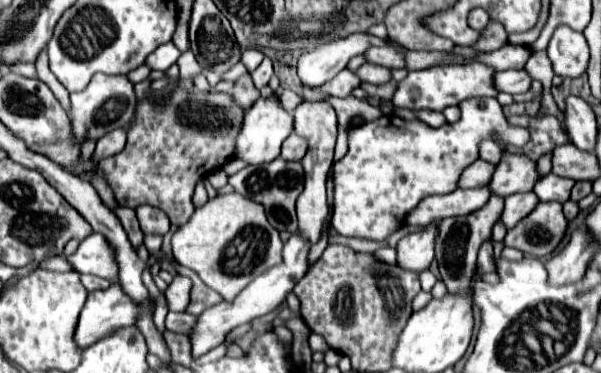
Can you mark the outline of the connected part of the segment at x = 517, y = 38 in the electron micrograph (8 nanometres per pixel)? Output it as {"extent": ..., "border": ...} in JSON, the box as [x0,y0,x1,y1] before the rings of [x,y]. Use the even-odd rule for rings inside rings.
{"extent":[509,19,541,47],"border":[[[537,19],[537,25],[531,27],[529,31],[509,33],[509,43],[511,45],[525,45],[525,47],[529,47],[529,43],[533,43],[533,39],[537,39],[539,33],[541,33],[541,19]]]}

